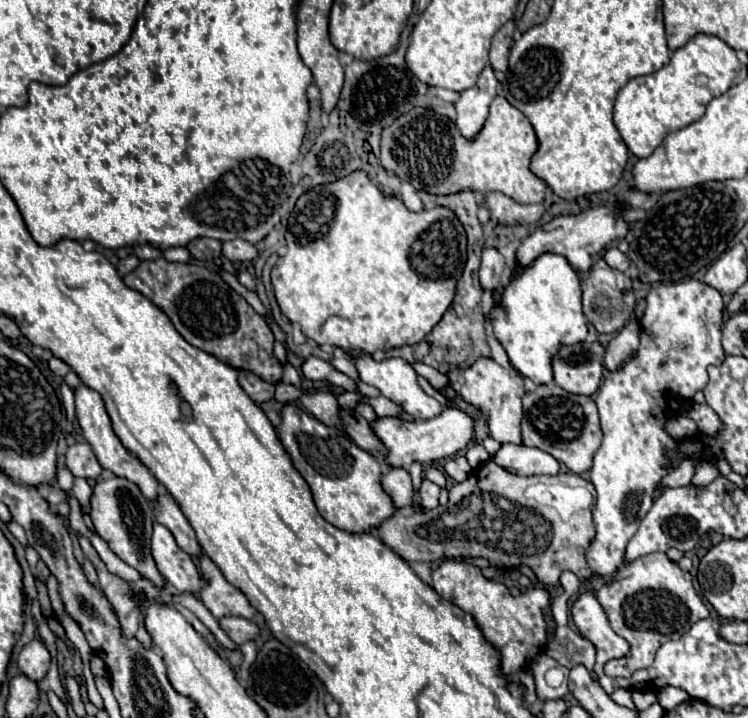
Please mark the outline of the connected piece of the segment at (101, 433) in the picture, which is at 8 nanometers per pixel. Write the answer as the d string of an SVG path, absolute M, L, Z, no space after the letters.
M78 385L78 387L74 389L74 395L76 395L76 417L78 417L78 423L80 423L80 419L82 419L82 427L80 427L80 429L82 429L82 433L84 433L84 439L88 439L88 443L90 443L94 455L98 457L102 469L108 469L108 471L112 471L114 475L126 477L128 481L136 483L136 485L142 489L142 493L144 493L150 501L154 501L156 495L158 495L158 481L156 481L156 477L150 473L150 469L148 469L136 455L132 455L128 449L124 449L124 445L120 443L120 439L116 437L116 433L114 433L114 429L112 429L112 423L110 423L110 417L108 417L106 409L104 409L104 403L102 403L100 393L94 391L94 389L90 389L90 387L86 387L86 385Z

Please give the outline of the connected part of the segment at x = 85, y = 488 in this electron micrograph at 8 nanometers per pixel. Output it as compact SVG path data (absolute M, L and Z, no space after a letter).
M74 479L72 493L74 493L74 497L80 501L82 511L84 511L84 513L90 513L90 493L92 493L90 483L88 483L86 479Z

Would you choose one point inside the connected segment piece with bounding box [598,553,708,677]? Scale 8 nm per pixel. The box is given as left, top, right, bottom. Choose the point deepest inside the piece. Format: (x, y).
(649, 601)

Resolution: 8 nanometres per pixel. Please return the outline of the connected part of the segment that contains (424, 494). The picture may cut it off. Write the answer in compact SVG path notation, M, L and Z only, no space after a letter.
M422 479L422 485L420 485L420 507L422 511L430 511L438 505L438 493L440 493L440 487L428 479Z

